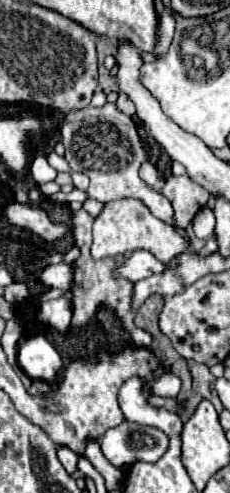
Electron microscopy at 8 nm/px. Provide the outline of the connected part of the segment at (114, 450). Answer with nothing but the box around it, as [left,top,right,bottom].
[100,423,168,465]

